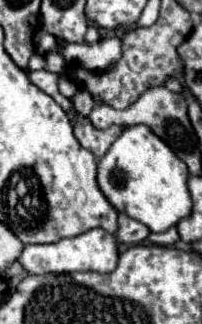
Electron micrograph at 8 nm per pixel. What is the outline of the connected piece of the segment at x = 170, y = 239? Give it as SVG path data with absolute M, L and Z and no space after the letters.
M171 227L162 233L151 233L147 240L151 244L159 244L162 246L173 245L179 240L179 234L176 227Z

